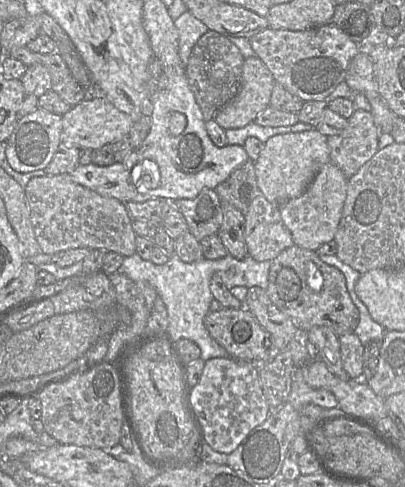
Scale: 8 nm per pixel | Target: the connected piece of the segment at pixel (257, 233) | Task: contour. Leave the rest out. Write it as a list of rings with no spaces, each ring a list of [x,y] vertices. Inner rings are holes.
[[[258,194],[244,214],[244,240],[247,253],[257,262],[272,261],[283,250],[294,245],[290,231],[281,220],[278,207],[279,205],[272,204],[262,194]]]

